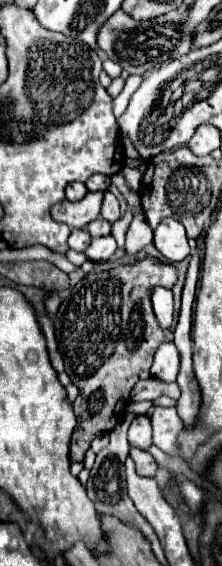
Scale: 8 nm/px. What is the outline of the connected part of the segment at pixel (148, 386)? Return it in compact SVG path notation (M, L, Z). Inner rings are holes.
M147 379L147 381L139 381L133 391L131 391L131 399L133 401L153 401L161 395L167 395L171 399L179 399L179 387L175 383L163 383L163 381L157 381L157 379Z

